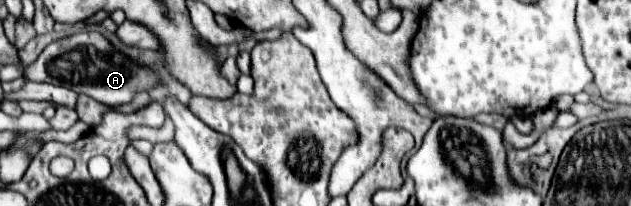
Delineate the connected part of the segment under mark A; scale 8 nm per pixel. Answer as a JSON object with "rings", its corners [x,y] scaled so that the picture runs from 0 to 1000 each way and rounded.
{"rings":[[[133,150],[79,209],[63,277],[38,335],[38,374],[48,393],[70,393],[108,422],[120,451],[133,451],[171,519],[187,519],[206,500],[206,481],[222,442],[238,442],[254,413],[257,383],[247,335],[222,316],[193,248],[187,248],[162,160]]]}

